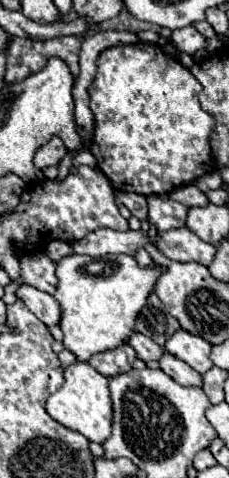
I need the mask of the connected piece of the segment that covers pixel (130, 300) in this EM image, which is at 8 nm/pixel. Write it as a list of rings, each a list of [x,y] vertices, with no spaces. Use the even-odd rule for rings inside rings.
[[[72,254],[68,258],[62,258],[56,264],[56,276],[58,276],[58,290],[54,294],[54,298],[60,302],[62,306],[62,320],[60,320],[60,328],[64,332],[64,346],[74,352],[78,356],[78,360],[90,360],[92,354],[104,352],[104,350],[112,350],[116,346],[122,346],[130,340],[132,332],[134,332],[134,324],[136,318],[140,314],[140,310],[146,306],[148,296],[152,294],[158,276],[164,272],[166,268],[158,266],[158,264],[150,264],[146,268],[138,266],[136,258],[130,254],[108,254],[104,258],[92,258],[92,256],[80,256],[80,254]]]

